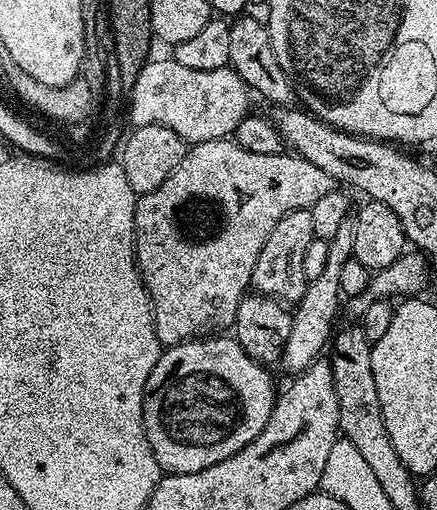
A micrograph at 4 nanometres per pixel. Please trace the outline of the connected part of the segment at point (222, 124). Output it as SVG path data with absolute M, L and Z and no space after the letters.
M149 59L126 96L126 116L135 127L166 126L189 145L231 137L238 122L249 115L254 101L248 84L229 66L218 70L189 70L174 59Z

